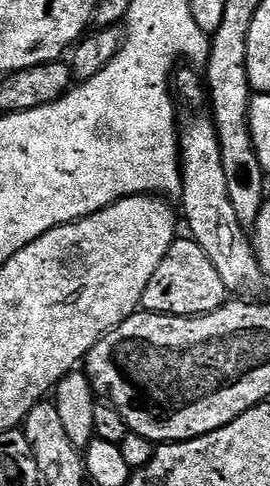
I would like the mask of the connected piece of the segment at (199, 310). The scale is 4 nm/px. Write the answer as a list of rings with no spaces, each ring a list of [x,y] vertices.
[[[181,236],[173,241],[167,256],[163,256],[163,264],[155,268],[155,276],[151,276],[147,292],[143,292],[141,310],[150,314],[198,318],[215,312],[225,305],[226,301],[225,285],[219,272],[215,272],[215,264],[207,260],[207,252],[203,252],[203,248],[199,248],[199,244],[194,242],[192,237]]]

